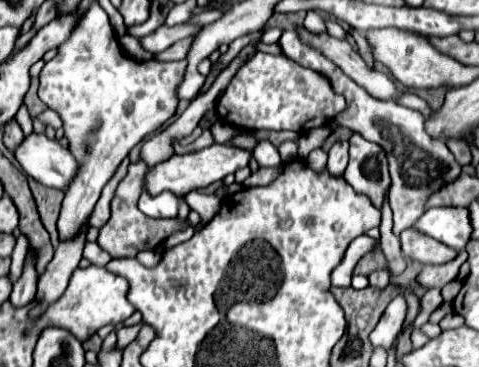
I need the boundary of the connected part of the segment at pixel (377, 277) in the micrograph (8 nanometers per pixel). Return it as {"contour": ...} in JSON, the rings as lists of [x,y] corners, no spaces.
{"contour":[[[377,271],[369,275],[369,285],[376,288],[385,288],[389,283],[389,272]]]}

